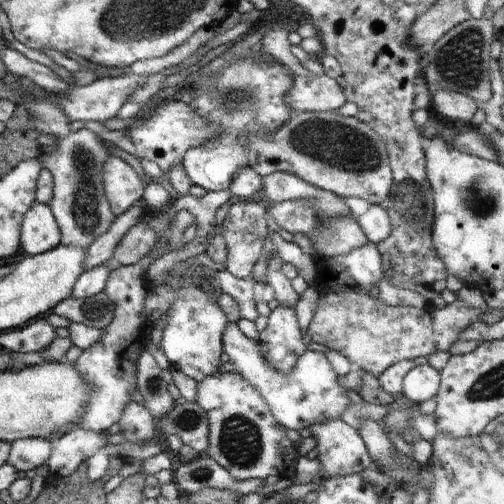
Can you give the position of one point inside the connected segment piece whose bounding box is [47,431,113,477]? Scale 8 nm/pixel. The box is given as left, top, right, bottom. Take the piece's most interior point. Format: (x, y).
(70, 449)

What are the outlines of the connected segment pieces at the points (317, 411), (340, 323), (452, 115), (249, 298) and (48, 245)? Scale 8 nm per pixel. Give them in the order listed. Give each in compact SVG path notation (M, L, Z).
M236 322L230 323L223 332L224 352L227 360L234 363L234 371L245 376L264 397L270 412L280 425L298 430L307 428L324 419L338 419L347 410L346 391L338 384L338 374L332 370L330 362L324 358L323 352L307 351L300 355L293 371L289 375L273 369L263 355L259 343L247 338L238 329Z
M364 291L320 292L314 317L307 328L311 340L340 352L354 368L378 376L389 366L401 360L418 356L432 356L434 352L448 351L458 340L458 334L470 324L479 321L490 308L475 307L456 299L443 307L435 303L418 307L393 307Z
M434 89L431 91L431 107L450 122L464 122L471 126L479 104L467 94L455 91Z
M224 270L213 272L211 282L216 284L216 292L226 293L235 300L242 318L252 322L258 318L255 303L259 289L254 278L239 279Z
M35 202L21 224L21 247L28 255L40 255L60 246L62 235L48 202Z

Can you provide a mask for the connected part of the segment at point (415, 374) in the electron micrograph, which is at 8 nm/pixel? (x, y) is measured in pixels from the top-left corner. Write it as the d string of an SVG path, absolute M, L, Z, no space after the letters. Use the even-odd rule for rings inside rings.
M428 363L416 365L403 378L402 394L414 403L420 404L437 394L441 376Z

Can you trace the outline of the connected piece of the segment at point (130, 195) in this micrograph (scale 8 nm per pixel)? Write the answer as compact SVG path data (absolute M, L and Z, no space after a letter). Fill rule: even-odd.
M110 157L103 168L103 183L114 216L142 200L145 183L121 157Z

